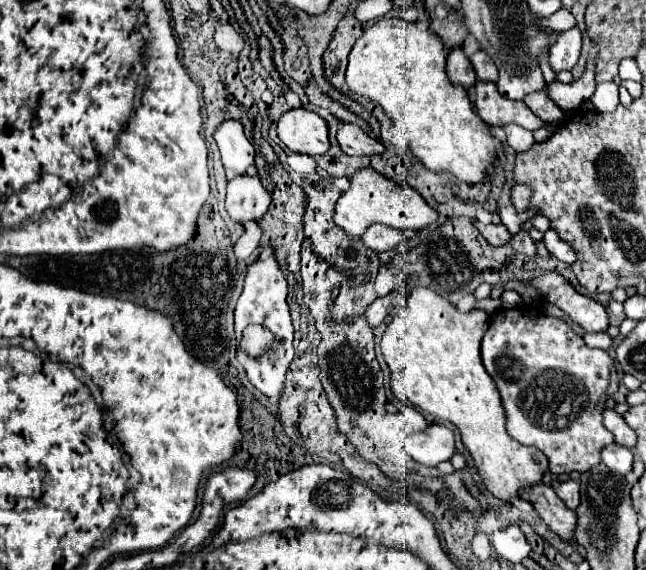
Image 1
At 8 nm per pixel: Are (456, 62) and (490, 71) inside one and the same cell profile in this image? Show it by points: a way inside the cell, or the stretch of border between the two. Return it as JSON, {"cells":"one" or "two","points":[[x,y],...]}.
{"cells":"two","points":[[469,58],[471,60],[473,69],[477,74],[478,80]]}

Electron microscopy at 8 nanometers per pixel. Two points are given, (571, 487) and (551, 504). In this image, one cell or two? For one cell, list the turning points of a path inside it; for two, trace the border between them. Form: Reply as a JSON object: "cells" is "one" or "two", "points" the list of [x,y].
{"cells":"two","points":[[550,485],[555,490],[555,493],[559,496],[559,499],[562,499],[563,503],[565,503],[565,505],[569,509],[575,510]]}

